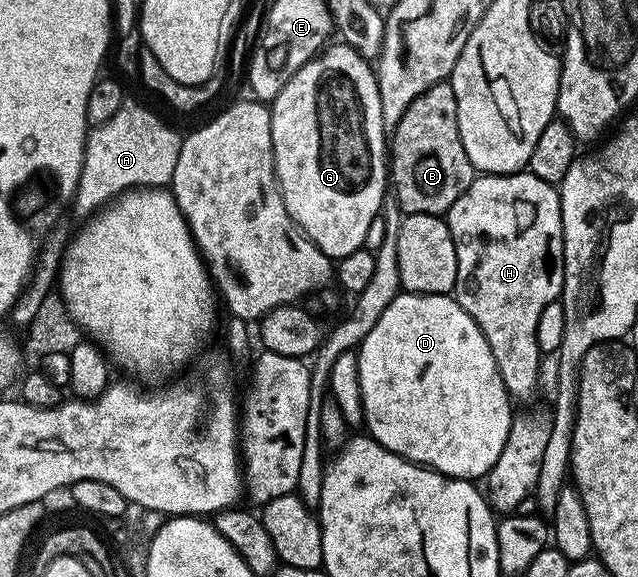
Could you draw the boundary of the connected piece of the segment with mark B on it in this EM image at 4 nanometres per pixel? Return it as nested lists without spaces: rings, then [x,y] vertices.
[[[449,81],[438,82],[423,92],[418,99],[412,100],[410,107],[400,117],[400,122],[388,138],[388,182],[392,195],[398,201],[403,215],[436,214],[445,215],[452,204],[471,186],[475,180],[474,165],[460,144],[460,128],[456,120],[456,96]]]

